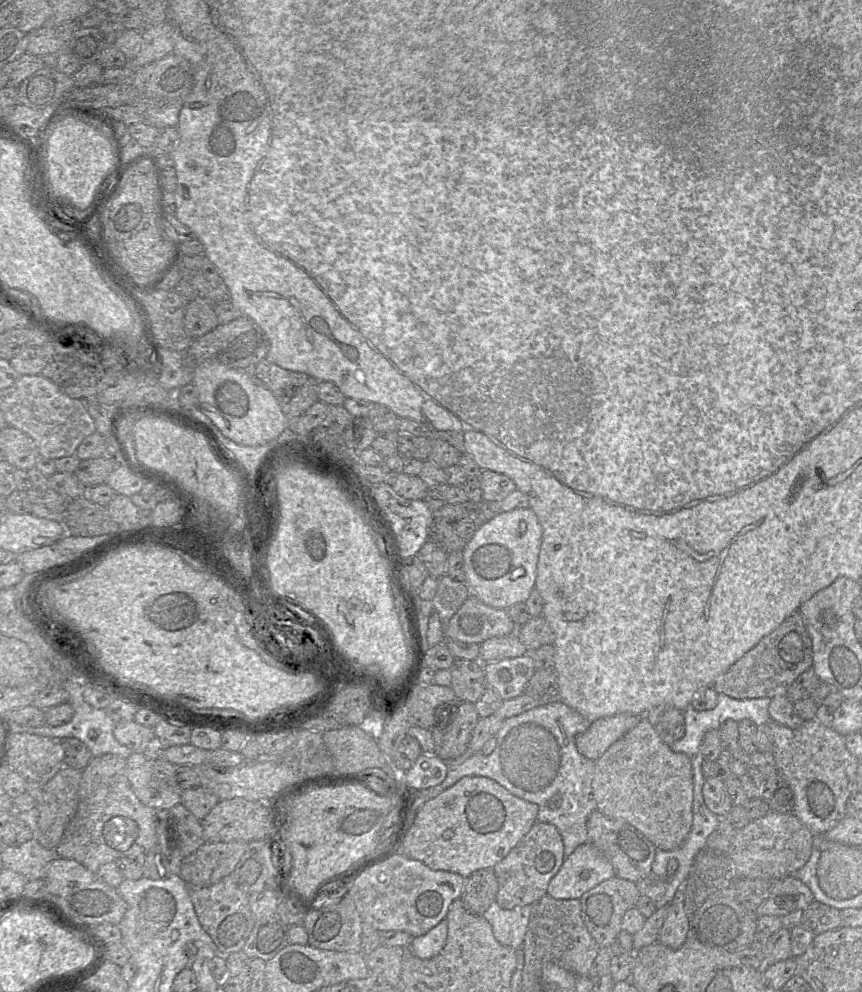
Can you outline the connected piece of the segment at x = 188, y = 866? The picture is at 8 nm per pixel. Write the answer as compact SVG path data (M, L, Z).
M245 841L205 842L195 852L183 857L177 873L190 890L199 890L211 886L232 873L247 846L248 842Z

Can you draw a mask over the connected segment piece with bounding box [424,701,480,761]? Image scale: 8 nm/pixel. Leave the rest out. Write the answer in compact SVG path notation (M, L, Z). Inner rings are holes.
M457 701L455 708L451 712L451 722L447 723L446 727L437 727L434 724L432 728L424 728L430 729L432 732L432 737L434 741L434 753L444 761L451 761L461 756L468 749L468 744L472 736L472 731L474 730L479 718L480 716L477 713L475 704L468 701Z

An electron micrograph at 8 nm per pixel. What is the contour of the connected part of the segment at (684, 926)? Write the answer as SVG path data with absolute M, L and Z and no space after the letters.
M683 887L668 906L668 913L658 935L658 942L679 949L689 937L690 918L685 912Z

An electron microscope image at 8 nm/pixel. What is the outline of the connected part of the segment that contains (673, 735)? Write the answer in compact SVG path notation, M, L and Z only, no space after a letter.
M660 705L643 715L662 740L671 745L685 734L684 712L670 705Z

